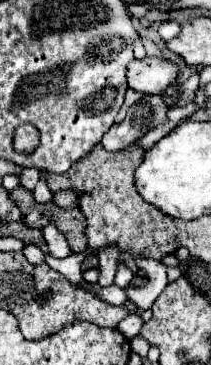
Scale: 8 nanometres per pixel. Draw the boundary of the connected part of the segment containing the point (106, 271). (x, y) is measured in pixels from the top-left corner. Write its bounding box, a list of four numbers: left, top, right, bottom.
[94,245,119,287]

